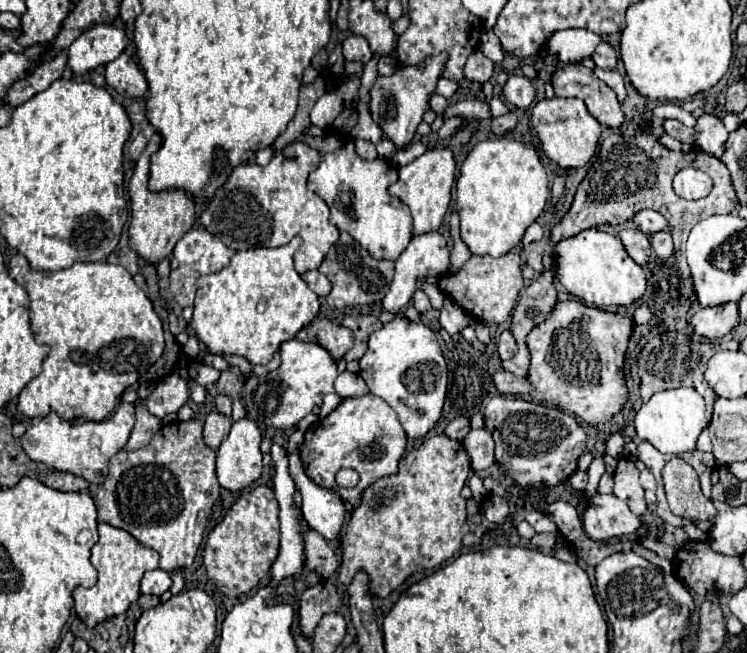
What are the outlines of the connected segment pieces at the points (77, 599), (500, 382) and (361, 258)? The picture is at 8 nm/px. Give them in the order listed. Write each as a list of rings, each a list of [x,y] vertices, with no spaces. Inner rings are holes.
[[[106,522],[98,524],[100,540],[92,548],[92,564],[98,570],[98,582],[92,588],[78,586],[74,592],[74,610],[86,622],[86,626],[96,626],[106,618],[124,614],[132,602],[140,596],[140,580],[146,570],[156,570],[160,554],[152,548],[142,546],[130,532],[110,526]]]
[[[498,370],[494,374],[494,386],[500,394],[518,394],[518,396],[524,396],[524,394],[530,394],[530,384],[526,378],[520,378],[520,376],[514,376],[506,370]]]
[[[342,232],[338,242],[330,248],[330,252],[326,254],[326,258],[318,270],[322,274],[326,274],[326,278],[332,282],[332,292],[326,296],[328,306],[332,310],[344,310],[344,308],[382,302],[382,298],[386,296],[386,290],[392,282],[392,276],[394,276],[394,262],[374,260],[352,236]]]

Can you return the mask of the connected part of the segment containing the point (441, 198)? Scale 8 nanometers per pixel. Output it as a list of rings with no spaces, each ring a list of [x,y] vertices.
[[[432,148],[426,150],[422,156],[418,156],[414,162],[398,170],[398,188],[392,188],[392,194],[398,196],[404,204],[408,204],[412,218],[414,218],[414,234],[438,230],[444,214],[450,204],[450,192],[456,176],[456,162],[450,148]]]

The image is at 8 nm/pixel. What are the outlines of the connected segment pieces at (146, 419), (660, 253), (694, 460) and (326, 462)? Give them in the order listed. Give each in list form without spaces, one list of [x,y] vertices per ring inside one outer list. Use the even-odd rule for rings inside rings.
[[[136,404],[136,424],[134,424],[130,440],[126,444],[126,450],[144,448],[150,442],[150,438],[160,430],[160,426],[162,426],[160,418],[150,414],[144,404]]]
[[[668,230],[652,234],[652,236],[650,236],[650,244],[652,244],[652,248],[654,248],[656,256],[658,256],[658,258],[662,258],[662,260],[666,260],[666,258],[670,258],[670,256],[674,254],[672,236],[670,236],[670,232],[668,232]]]
[[[692,450],[692,452],[686,452],[680,456],[684,462],[688,462],[698,478],[700,478],[700,486],[702,486],[702,494],[706,498],[710,498],[710,474],[712,470],[716,468],[716,462],[714,462],[714,456],[712,452],[700,452],[700,450]]]
[[[368,392],[360,398],[344,398],[334,412],[330,412],[326,418],[320,418],[316,424],[312,424],[312,428],[316,430],[306,432],[306,440],[300,448],[306,476],[318,486],[336,490],[344,502],[356,506],[360,502],[360,492],[368,484],[398,472],[398,460],[406,450],[406,432],[402,430],[396,412],[378,396]],[[340,468],[354,468],[360,474],[358,486],[338,486],[334,476]]]

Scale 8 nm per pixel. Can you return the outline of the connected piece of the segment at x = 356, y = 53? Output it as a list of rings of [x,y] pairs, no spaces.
[[[350,36],[342,42],[342,54],[346,62],[362,62],[366,64],[372,58],[368,42],[360,36]]]

